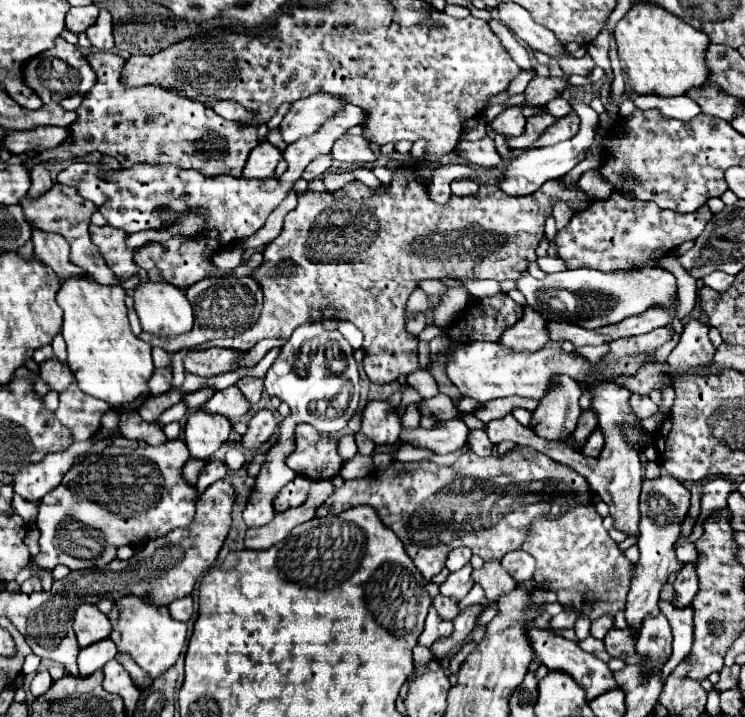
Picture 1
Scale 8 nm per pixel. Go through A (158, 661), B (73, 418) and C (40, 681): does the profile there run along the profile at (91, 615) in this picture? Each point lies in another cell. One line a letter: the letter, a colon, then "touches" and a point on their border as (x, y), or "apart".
A: touches (111, 625)
B: apart
C: apart

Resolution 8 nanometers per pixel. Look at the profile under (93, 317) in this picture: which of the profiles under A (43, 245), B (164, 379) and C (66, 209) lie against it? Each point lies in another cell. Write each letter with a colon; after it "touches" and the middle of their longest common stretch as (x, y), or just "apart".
A: touches (71, 275)
B: touches (147, 382)
C: touches (99, 281)

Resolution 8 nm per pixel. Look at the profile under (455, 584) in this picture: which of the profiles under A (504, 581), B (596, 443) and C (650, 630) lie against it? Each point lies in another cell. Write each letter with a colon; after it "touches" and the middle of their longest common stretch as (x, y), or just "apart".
A: touches (472, 577)
B: apart
C: apart

